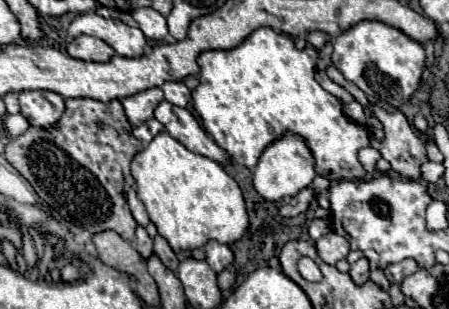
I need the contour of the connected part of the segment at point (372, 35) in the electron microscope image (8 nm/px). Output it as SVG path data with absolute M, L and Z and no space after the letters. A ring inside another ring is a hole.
M362 20L334 38L332 64L344 74L346 80L354 82L368 98L386 102L390 106L406 104L420 88L422 72L426 68L424 46L408 38L402 30L376 20Z

